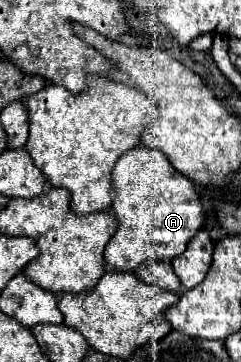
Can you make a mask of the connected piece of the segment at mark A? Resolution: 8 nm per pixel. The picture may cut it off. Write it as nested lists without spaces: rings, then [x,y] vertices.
[[[134,147],[126,151],[114,163],[112,187],[114,187],[112,211],[118,217],[118,229],[104,249],[104,259],[116,271],[134,271],[144,261],[170,261],[178,257],[178,253],[184,253],[188,241],[204,225],[204,209],[198,199],[198,193],[194,191],[192,181],[178,173],[178,169],[174,169],[168,157],[158,149]]]

